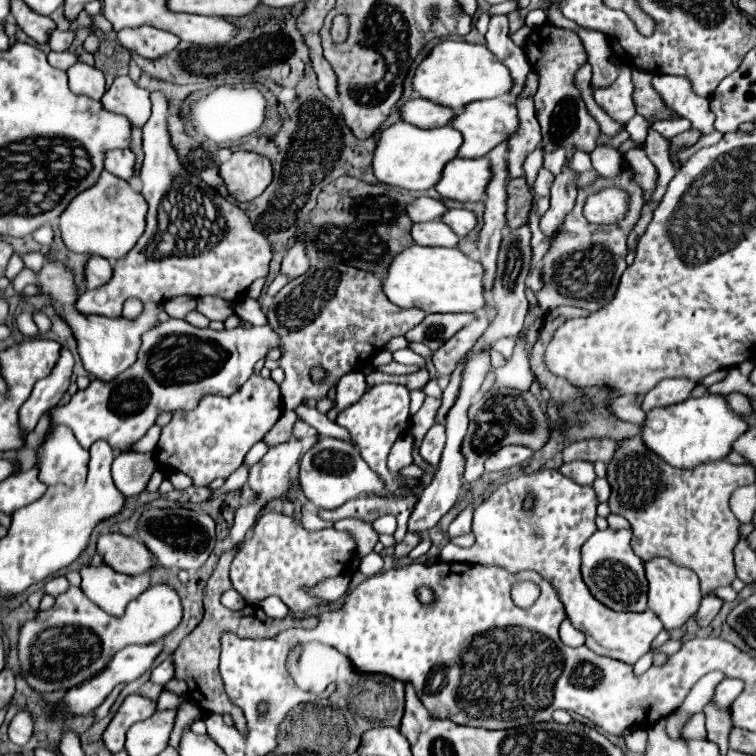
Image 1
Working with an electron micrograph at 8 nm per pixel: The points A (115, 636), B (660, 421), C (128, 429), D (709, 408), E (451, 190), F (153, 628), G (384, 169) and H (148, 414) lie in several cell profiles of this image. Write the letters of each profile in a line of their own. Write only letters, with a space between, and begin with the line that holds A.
A F
B D
C H
E
G

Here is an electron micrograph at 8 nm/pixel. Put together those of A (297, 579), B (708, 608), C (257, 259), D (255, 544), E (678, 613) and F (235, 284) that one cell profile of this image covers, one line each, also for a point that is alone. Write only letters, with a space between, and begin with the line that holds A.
A D
B
C F
E

